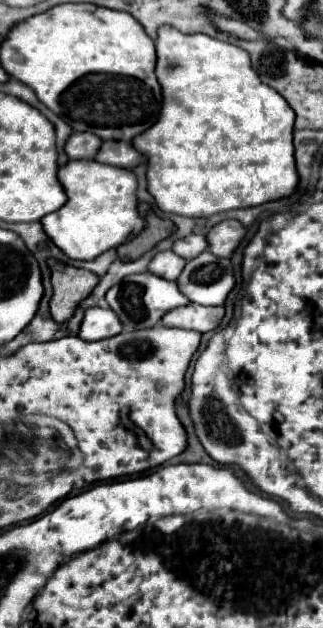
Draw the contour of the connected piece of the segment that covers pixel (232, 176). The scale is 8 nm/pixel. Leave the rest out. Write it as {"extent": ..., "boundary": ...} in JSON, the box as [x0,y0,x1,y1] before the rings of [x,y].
{"extent":[133,26,299,218],"boundary":[[[163,26],[163,30],[159,30],[159,38],[157,38],[155,46],[157,46],[157,70],[155,72],[157,72],[157,80],[161,82],[165,102],[161,108],[161,118],[157,120],[157,126],[151,126],[149,130],[145,130],[145,134],[139,134],[137,138],[133,138],[133,146],[141,154],[149,156],[147,158],[147,190],[155,198],[159,210],[169,212],[169,214],[187,216],[187,218],[209,218],[209,216],[219,214],[219,212],[237,210],[237,208],[251,208],[251,206],[261,206],[265,202],[289,198],[297,190],[297,184],[299,184],[299,174],[297,174],[297,166],[293,160],[295,114],[289,108],[289,104],[285,102],[285,98],[281,98],[273,88],[257,82],[257,74],[251,68],[249,54],[235,44],[215,40],[211,36],[205,36],[205,34],[183,34],[171,26]]]}

